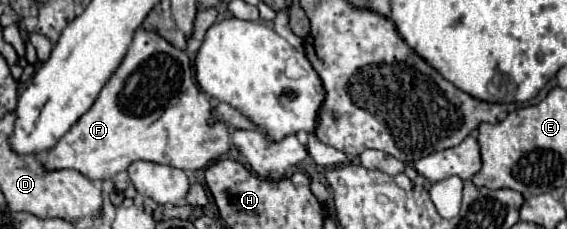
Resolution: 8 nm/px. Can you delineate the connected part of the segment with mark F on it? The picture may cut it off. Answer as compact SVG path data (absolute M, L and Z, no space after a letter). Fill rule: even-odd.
M138 29L132 45L126 51L124 61L108 79L94 105L72 125L72 129L58 141L44 161L46 169L78 169L92 181L112 179L118 171L124 171L132 161L144 159L178 169L206 169L212 161L220 159L230 149L230 133L224 121L208 123L210 109L214 109L210 97L200 91L194 81L190 59L184 51L172 47L158 33Z

